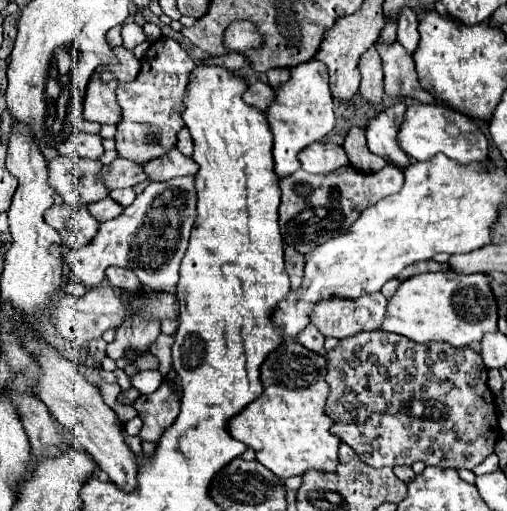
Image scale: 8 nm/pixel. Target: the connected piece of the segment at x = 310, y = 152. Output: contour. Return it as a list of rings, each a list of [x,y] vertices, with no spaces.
[[[329,142],[309,144],[307,148],[303,148],[303,152],[299,152],[299,162],[301,162],[301,168],[311,174],[329,174],[349,164],[345,150]]]

